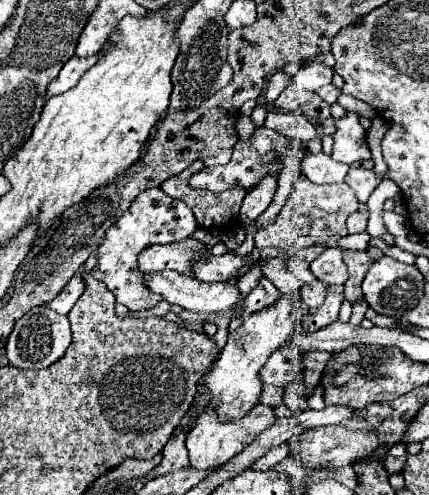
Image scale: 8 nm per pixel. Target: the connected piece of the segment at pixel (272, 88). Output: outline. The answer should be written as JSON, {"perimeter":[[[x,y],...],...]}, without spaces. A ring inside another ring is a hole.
{"perimeter":[[[284,72],[270,74],[268,76],[268,82],[266,82],[266,92],[264,92],[266,100],[268,102],[274,102],[280,96],[280,92],[286,88],[286,84],[288,84],[288,76]]]}

